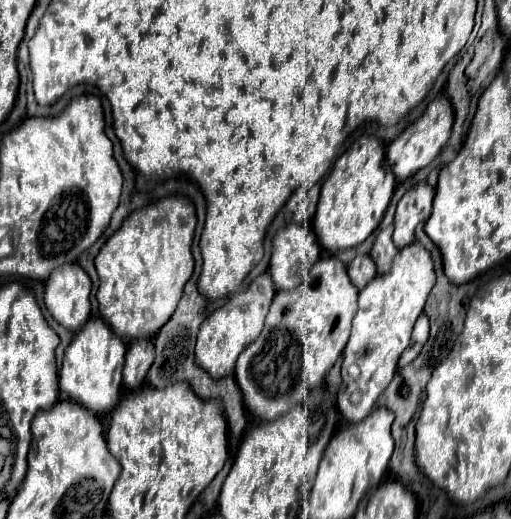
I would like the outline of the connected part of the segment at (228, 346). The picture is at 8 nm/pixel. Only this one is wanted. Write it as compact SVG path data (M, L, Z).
M264 272L248 286L248 290L234 294L218 312L210 314L200 324L200 332L196 340L196 364L204 368L212 378L222 378L226 374L232 374L234 364L240 352L244 350L244 346L254 342L254 338L258 338L258 334L262 332L264 318L268 314L274 294L276 294L274 282L270 280L270 274Z

